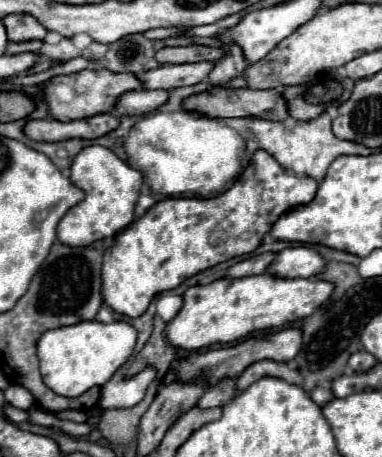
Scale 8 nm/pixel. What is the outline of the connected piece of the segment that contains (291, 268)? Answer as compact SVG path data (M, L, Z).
M298 245L278 252L266 272L278 278L310 278L322 272L324 264L324 258L316 250Z

